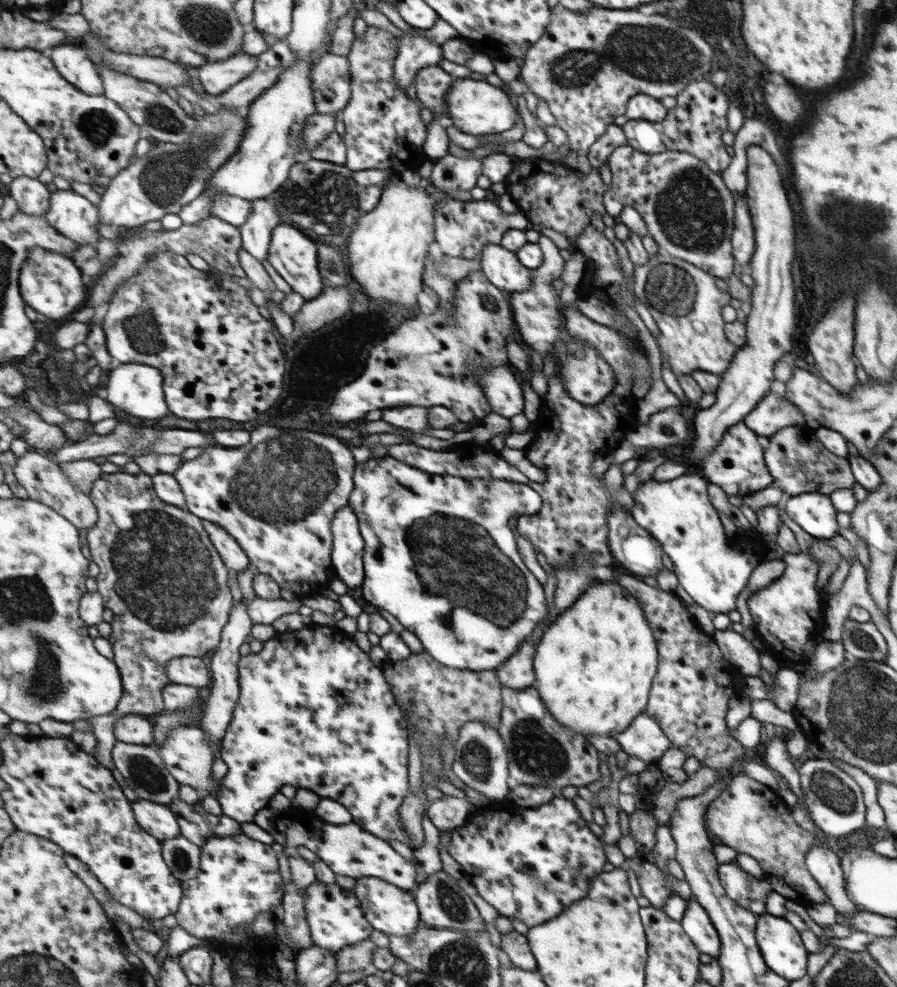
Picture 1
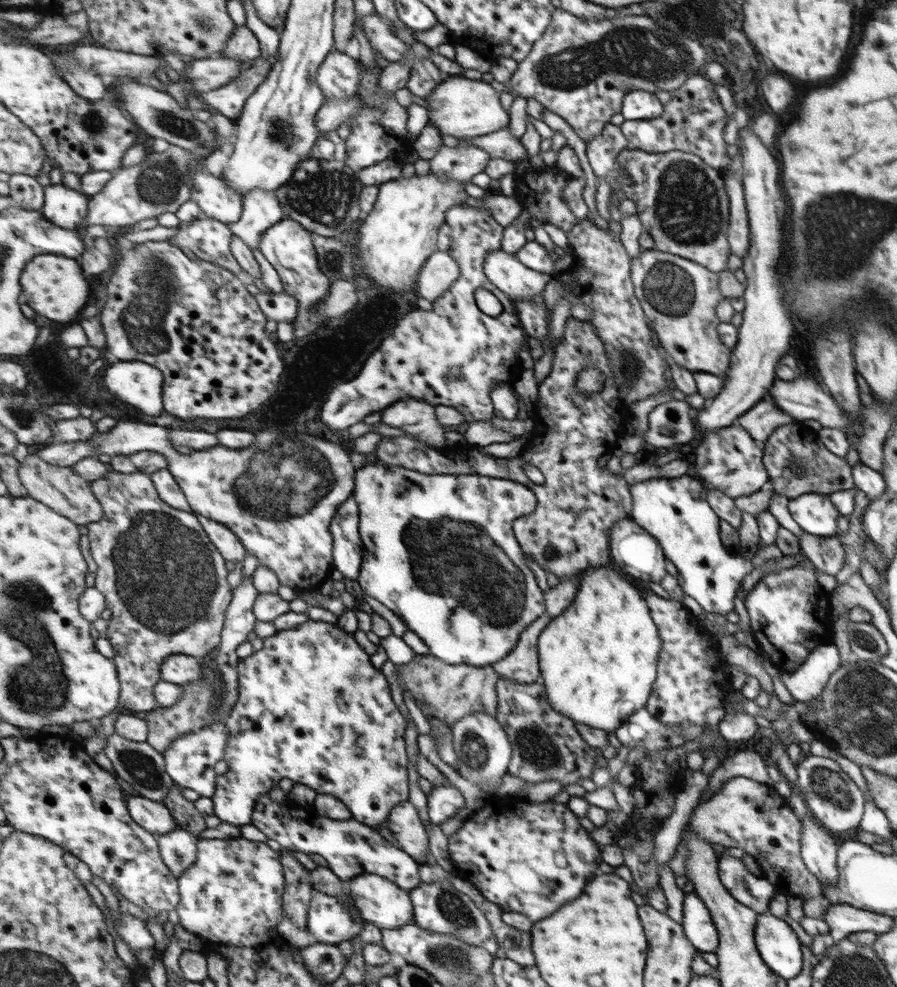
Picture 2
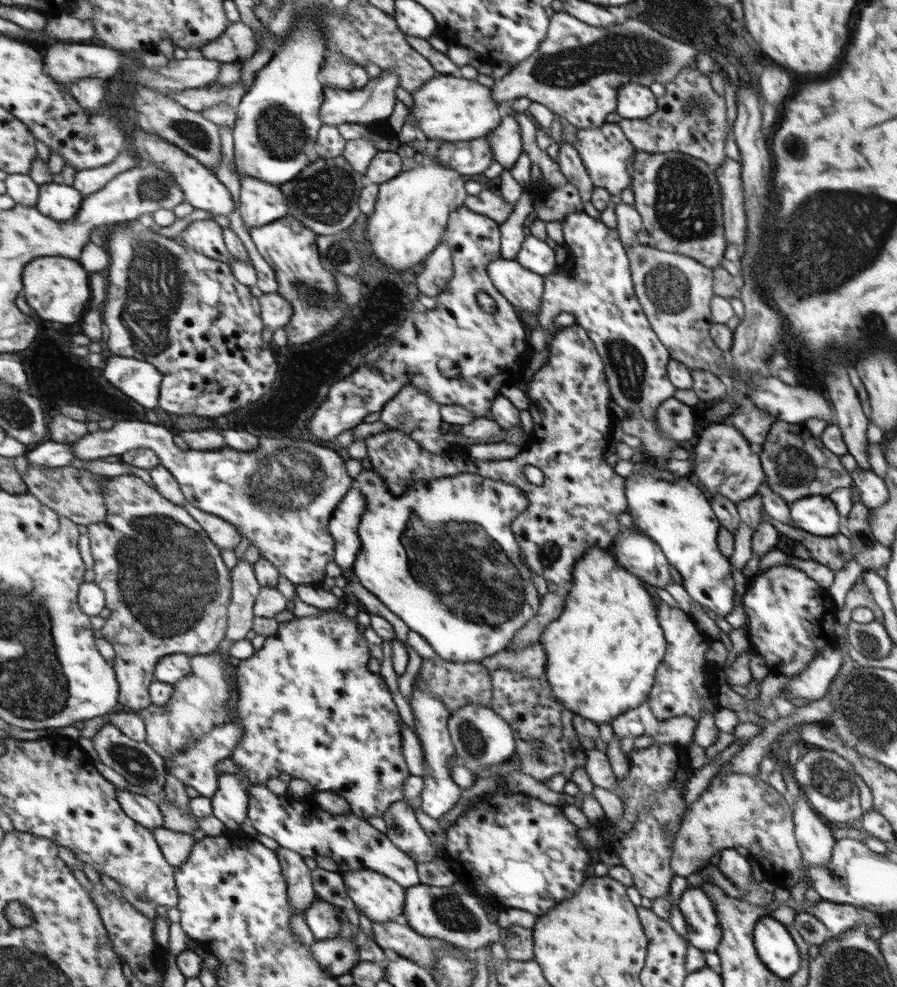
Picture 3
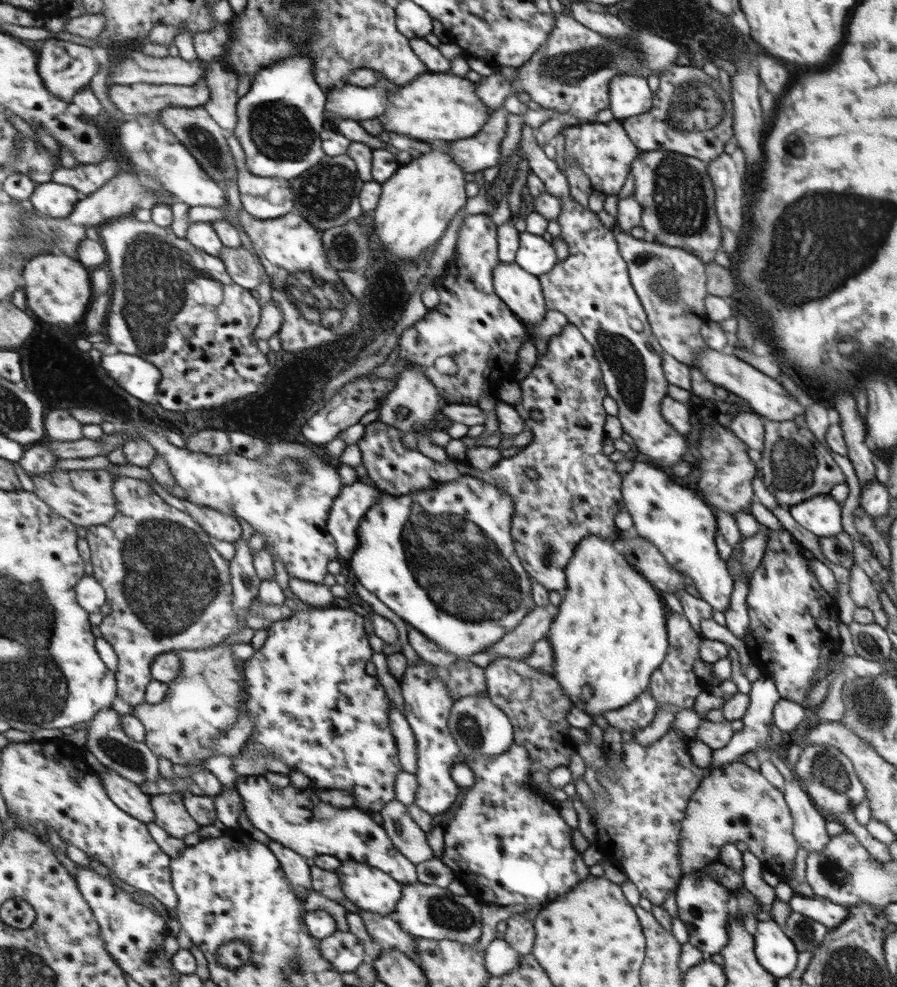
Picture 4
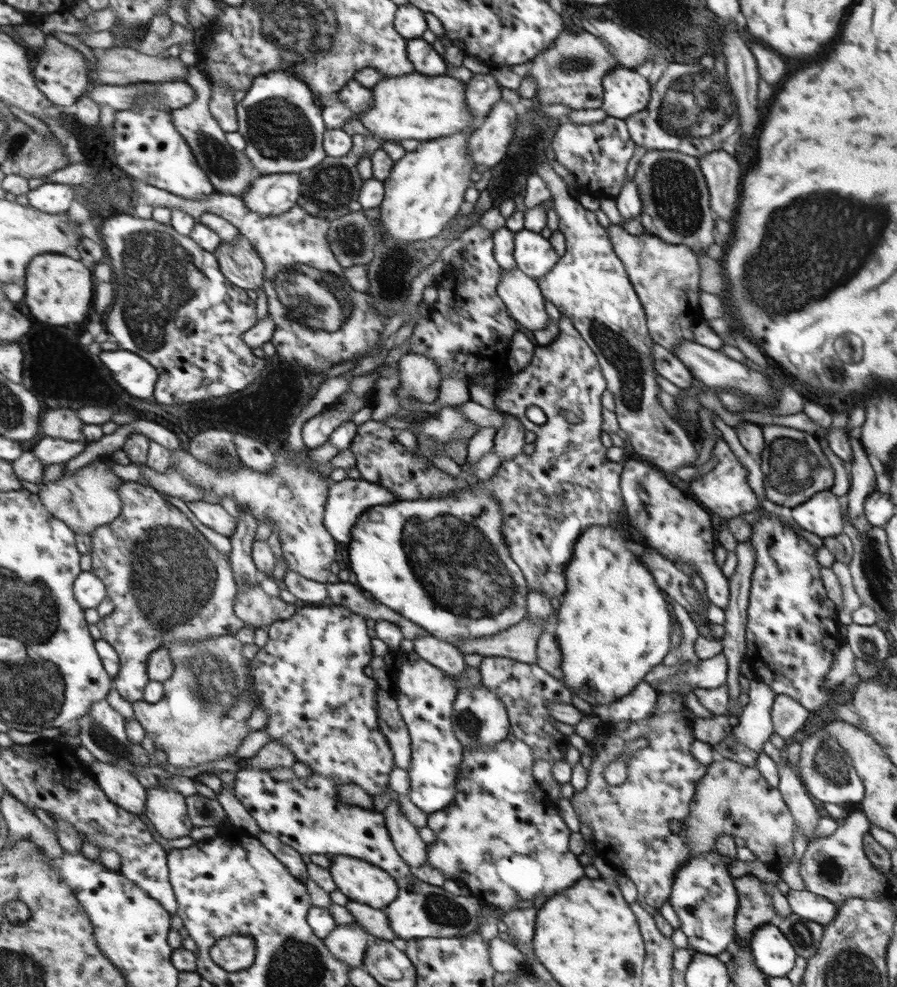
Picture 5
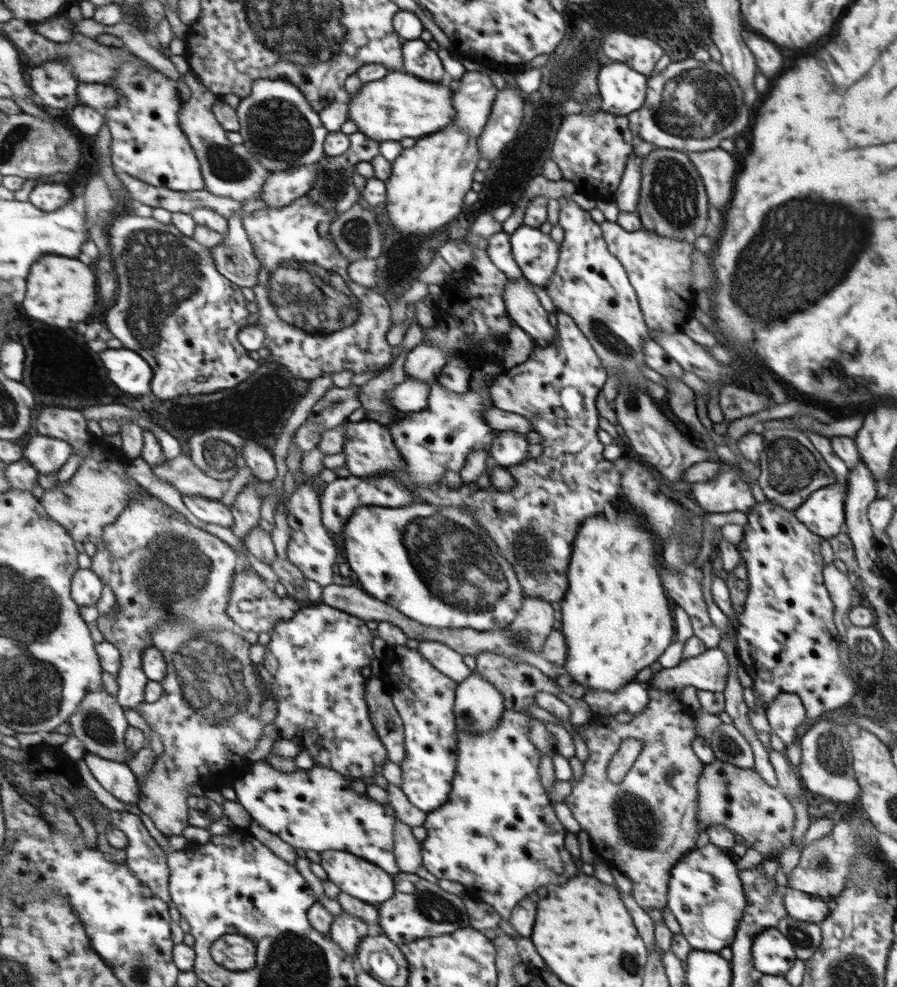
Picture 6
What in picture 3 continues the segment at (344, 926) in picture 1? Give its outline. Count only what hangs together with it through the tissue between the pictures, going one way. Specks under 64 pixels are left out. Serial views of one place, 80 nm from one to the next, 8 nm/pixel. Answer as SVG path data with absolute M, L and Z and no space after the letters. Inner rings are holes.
M327 901L313 903L305 918L316 940L337 938L341 934L339 912L335 910L335 905Z

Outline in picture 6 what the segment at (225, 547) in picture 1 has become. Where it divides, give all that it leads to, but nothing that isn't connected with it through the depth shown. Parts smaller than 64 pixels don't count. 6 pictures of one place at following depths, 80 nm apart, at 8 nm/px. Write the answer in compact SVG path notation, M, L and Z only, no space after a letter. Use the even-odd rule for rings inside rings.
M183 494L182 500L188 510L199 520L207 524L232 527L236 520L232 509L227 508L223 502L205 496L191 496Z

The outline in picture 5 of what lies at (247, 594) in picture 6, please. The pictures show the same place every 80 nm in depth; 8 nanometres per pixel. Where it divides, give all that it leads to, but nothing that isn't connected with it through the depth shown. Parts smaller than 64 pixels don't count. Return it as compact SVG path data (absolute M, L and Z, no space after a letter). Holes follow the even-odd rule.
M257 586L238 593L236 613L249 628L267 629L270 624L280 620L291 619L297 612L300 603L294 605L284 602L277 596L268 596Z

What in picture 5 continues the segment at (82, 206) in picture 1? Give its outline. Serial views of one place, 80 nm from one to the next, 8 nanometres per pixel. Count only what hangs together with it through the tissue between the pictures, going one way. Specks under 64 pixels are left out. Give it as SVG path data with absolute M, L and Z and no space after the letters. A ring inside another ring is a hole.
M43 183L28 192L27 200L43 214L64 214L75 200L75 190L66 184Z

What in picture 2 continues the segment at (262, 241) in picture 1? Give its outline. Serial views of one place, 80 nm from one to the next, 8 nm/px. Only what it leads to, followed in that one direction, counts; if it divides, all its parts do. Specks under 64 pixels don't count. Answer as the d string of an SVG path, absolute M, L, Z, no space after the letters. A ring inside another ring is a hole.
M254 188L243 194L243 214L239 222L230 222L229 228L251 248L261 251L262 236L284 219L283 207L275 190Z

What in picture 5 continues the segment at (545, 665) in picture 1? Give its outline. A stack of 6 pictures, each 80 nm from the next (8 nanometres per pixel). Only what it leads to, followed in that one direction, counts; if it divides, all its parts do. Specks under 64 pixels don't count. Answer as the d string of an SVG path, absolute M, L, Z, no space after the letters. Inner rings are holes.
M617 522L613 525L599 526L594 524L579 536L575 544L575 550L572 552L572 559L569 560L568 566L564 571L564 579L567 581L564 593L559 597L560 607L558 608L558 622L556 624L556 639L561 647L561 674L562 682L565 686L569 686L570 692L574 692L577 698L587 702L588 704L607 704L614 702L622 696L627 696L640 684L645 676L651 671L655 665L665 664L665 656L669 656L669 652L673 652L672 648L672 626L676 622L673 615L673 607L670 605L669 595L666 595L653 580L652 573L645 568L645 562L641 561L641 546L637 546L639 540L638 532L627 522Z

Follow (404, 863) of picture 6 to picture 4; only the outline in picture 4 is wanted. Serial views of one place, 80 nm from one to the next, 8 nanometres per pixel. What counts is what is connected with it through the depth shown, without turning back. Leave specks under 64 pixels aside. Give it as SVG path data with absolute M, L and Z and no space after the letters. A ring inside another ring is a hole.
M393 800L385 806L382 814L383 826L396 847L404 853L413 864L427 862L436 858L433 847L429 845L425 830L411 818L407 805Z

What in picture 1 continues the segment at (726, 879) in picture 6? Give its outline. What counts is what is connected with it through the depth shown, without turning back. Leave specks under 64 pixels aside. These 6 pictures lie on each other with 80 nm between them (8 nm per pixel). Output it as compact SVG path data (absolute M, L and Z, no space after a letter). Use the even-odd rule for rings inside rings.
M690 899L686 902L680 923L684 925L684 931L692 943L696 944L703 954L713 959L720 954L720 939L716 929L713 928L708 914L695 900Z

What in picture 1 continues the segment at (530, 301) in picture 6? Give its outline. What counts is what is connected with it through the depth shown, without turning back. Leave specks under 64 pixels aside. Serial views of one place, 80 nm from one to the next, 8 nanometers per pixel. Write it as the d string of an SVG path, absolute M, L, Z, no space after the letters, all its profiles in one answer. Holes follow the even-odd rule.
M489 243L482 252L481 258L482 272L486 274L487 279L500 290L511 294L517 292L527 292L533 288L532 269L527 268L517 256L516 252L505 248L503 244Z

